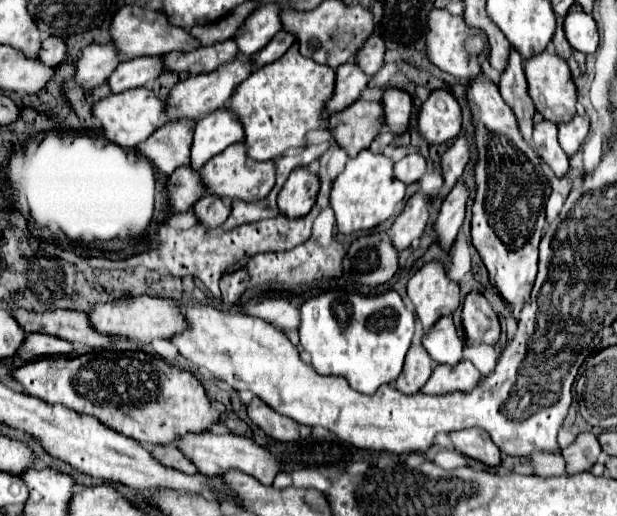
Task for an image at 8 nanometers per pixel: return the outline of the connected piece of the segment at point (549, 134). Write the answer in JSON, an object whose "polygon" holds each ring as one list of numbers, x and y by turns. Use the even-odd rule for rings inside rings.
{"polygon":[[544,120,534,126,534,148,556,176,564,176,568,172,568,156,558,144,558,128,552,122]]}

